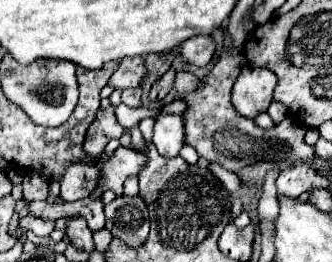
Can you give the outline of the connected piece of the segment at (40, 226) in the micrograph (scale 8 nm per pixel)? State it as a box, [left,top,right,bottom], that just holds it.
[19,215,55,237]

